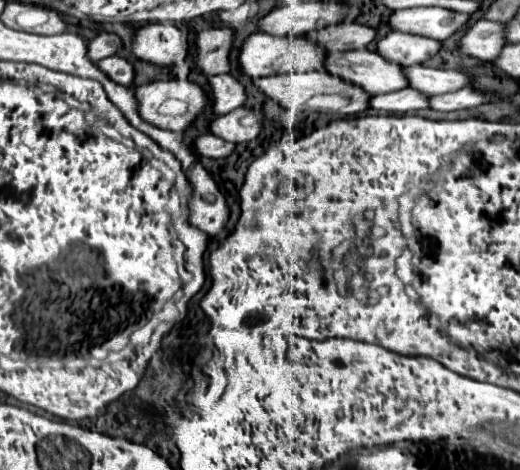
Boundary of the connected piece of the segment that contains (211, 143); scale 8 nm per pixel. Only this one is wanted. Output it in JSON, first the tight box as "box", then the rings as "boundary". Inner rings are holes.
{"box":[194,134,236,158],"boundary":[[[202,134],[202,136],[196,138],[194,148],[196,148],[198,154],[208,156],[208,158],[228,158],[234,152],[236,144],[220,140],[214,134]]]}

